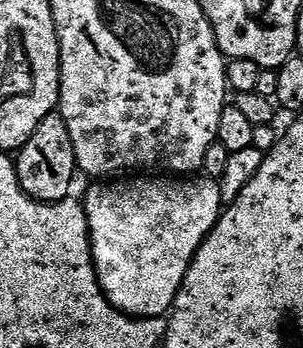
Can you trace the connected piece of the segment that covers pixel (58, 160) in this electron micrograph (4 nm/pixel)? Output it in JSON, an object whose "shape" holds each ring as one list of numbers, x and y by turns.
{"shape":[[54,111,35,127,35,135,27,139,25,146,16,154,17,178,23,191,34,201,63,201,73,189,73,176,78,176,75,147,67,131,67,123,59,111]]}

